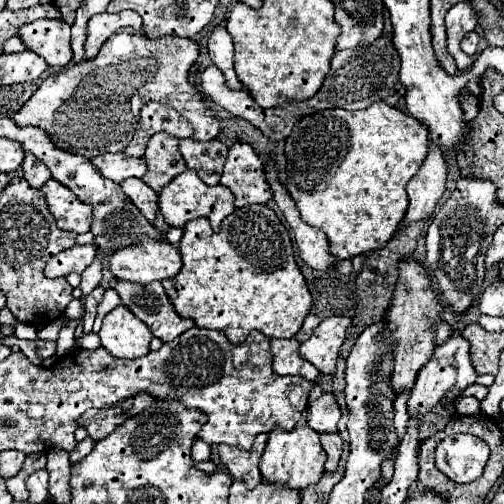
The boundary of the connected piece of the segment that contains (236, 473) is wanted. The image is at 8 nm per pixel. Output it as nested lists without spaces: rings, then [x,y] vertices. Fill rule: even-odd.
[[[219,446],[219,460],[227,468],[229,476],[235,480],[243,480],[247,488],[255,488],[261,482],[261,472],[259,472],[259,460],[261,452],[257,450],[241,450],[237,446]]]

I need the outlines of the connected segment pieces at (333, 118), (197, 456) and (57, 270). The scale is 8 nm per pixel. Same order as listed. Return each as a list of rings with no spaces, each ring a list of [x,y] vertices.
[[[375,102],[375,104],[371,104],[365,110],[353,110],[353,112],[351,110],[343,110],[343,108],[321,110],[321,112],[307,114],[299,122],[295,122],[293,132],[285,140],[285,158],[287,158],[287,184],[285,186],[287,186],[291,198],[297,204],[301,220],[311,224],[311,226],[315,226],[315,228],[321,228],[327,234],[329,246],[331,246],[331,254],[335,254],[339,260],[345,260],[345,258],[353,258],[353,256],[359,256],[359,254],[365,254],[365,252],[371,252],[371,250],[379,250],[379,248],[383,248],[387,244],[387,240],[395,234],[399,222],[405,216],[405,210],[407,210],[407,204],[409,204],[407,202],[405,184],[407,184],[407,180],[411,180],[417,174],[417,168],[423,164],[423,160],[425,160],[425,156],[429,152],[427,138],[429,138],[429,132],[427,132],[425,124],[421,124],[413,116],[403,114],[401,110],[397,110],[397,108],[393,108],[393,106],[385,104],[385,102]]]
[[[195,440],[195,444],[191,444],[191,458],[195,462],[201,462],[201,460],[209,460],[209,444],[203,442],[203,440]]]
[[[75,246],[67,252],[59,252],[59,256],[53,256],[45,266],[45,276],[59,278],[69,276],[71,272],[83,272],[95,258],[93,246]]]

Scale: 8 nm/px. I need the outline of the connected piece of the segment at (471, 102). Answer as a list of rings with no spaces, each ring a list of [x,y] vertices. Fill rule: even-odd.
[[[469,96],[467,100],[461,100],[461,106],[463,106],[467,122],[471,122],[477,116],[477,112],[479,112],[479,100],[475,96]]]

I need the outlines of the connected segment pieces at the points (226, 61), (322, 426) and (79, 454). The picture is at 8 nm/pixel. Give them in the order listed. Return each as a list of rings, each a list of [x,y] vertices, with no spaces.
[[[225,26],[213,28],[209,36],[209,56],[211,56],[211,62],[217,68],[221,68],[225,76],[225,84],[231,86],[233,90],[241,90],[243,84],[239,82],[233,70],[233,40],[231,40],[231,34],[225,30]]]
[[[323,394],[319,400],[309,404],[307,424],[317,432],[339,432],[337,424],[341,420],[341,410],[333,398],[333,394]]]
[[[89,436],[83,440],[83,442],[79,442],[77,444],[77,448],[71,452],[71,462],[79,462],[81,458],[85,458],[89,452],[91,452],[91,448],[93,448],[93,442],[89,440]]]

